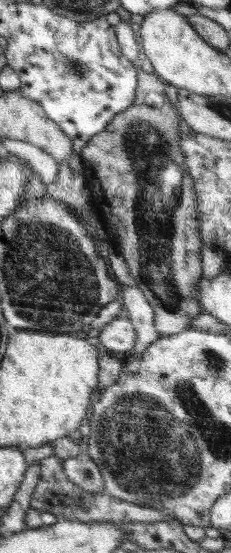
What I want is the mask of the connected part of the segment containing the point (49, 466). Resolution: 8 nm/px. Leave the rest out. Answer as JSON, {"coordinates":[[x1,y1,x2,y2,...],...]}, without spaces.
{"coordinates":[[54,454,48,458,41,459,40,463,41,474,31,497,30,508,47,511,62,520,81,521,82,523,90,523,91,521,97,521,98,523,103,521,152,523,153,521,172,520,176,517,176,515,172,515,165,509,142,507,141,505,112,497,106,491,88,493,76,487,67,479,64,473,64,459]]}

